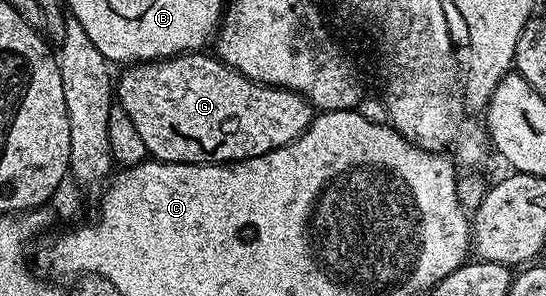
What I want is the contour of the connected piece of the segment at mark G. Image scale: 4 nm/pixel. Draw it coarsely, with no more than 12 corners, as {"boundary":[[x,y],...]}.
{"boundary":[[212,53],[129,64],[116,101],[159,162],[238,162],[315,110]]}

